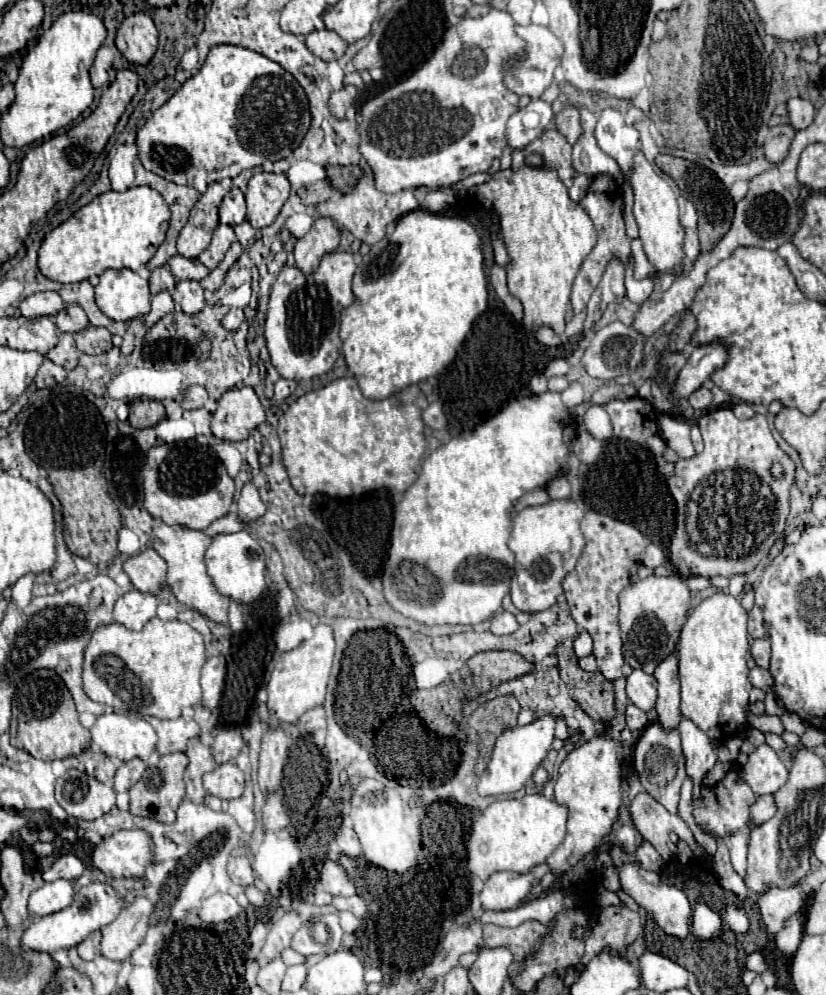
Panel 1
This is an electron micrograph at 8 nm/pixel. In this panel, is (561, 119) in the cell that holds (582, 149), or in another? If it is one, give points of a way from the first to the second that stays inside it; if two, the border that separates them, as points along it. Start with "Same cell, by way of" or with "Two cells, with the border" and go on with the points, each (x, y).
Two cells, with the border (572, 145), (576, 143), (578, 138), (580, 138), (583, 133), (583, 125), (581, 125), (579, 107)

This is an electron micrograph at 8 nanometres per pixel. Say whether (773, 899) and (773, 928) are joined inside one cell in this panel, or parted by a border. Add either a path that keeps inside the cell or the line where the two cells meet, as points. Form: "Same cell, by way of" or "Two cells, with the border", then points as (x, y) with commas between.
Same cell, by way of (774, 924)

